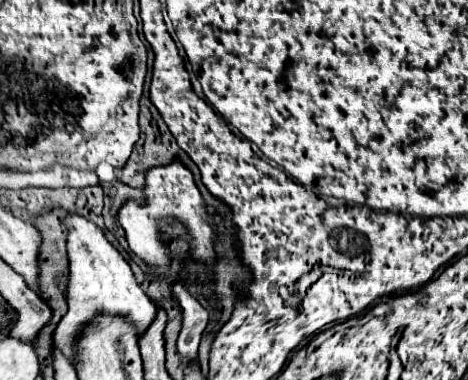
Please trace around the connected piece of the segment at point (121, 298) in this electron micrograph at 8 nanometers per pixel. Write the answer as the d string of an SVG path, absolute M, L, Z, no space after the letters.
M69 213L67 215L67 253L69 253L69 285L67 285L67 303L69 311L59 321L55 331L55 347L71 361L77 361L79 335L99 317L99 315L117 315L133 323L137 337L153 323L157 307L137 285L129 263L123 255L105 239L103 231L89 219Z

